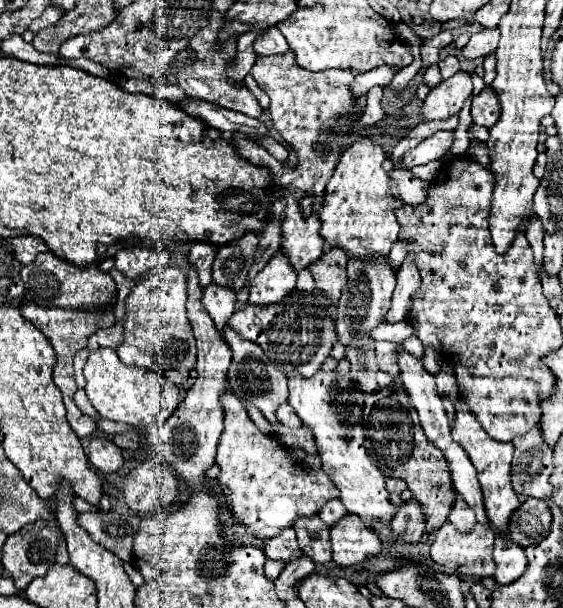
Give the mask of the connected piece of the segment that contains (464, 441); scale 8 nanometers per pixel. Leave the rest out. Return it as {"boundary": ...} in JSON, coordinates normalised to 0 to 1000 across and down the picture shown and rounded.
{"boundary":[[[817,656],[810,660],[810,689],[806,689],[806,702],[803,702],[803,722],[831,745],[838,765],[849,775],[849,791],[856,801],[860,837],[863,837],[870,867],[877,867],[892,880],[902,877],[906,850],[924,834],[920,814],[913,811],[909,794],[906,794],[906,758],[909,758],[909,745],[913,745],[909,729],[885,729],[885,725],[863,719],[863,709],[856,709],[856,702],[849,699],[849,689],[842,689],[842,683],[828,673],[828,663]]]}

